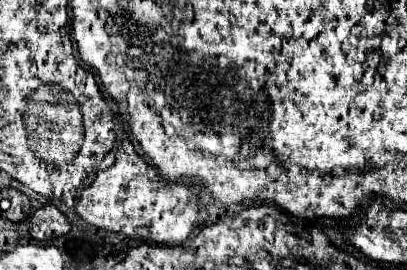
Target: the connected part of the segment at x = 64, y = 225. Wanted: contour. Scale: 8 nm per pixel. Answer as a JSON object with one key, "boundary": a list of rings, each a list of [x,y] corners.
{"boundary":[[[45,205],[39,211],[31,215],[31,237],[37,241],[49,241],[55,237],[61,237],[69,233],[71,225],[67,217],[55,207],[55,205]]]}

